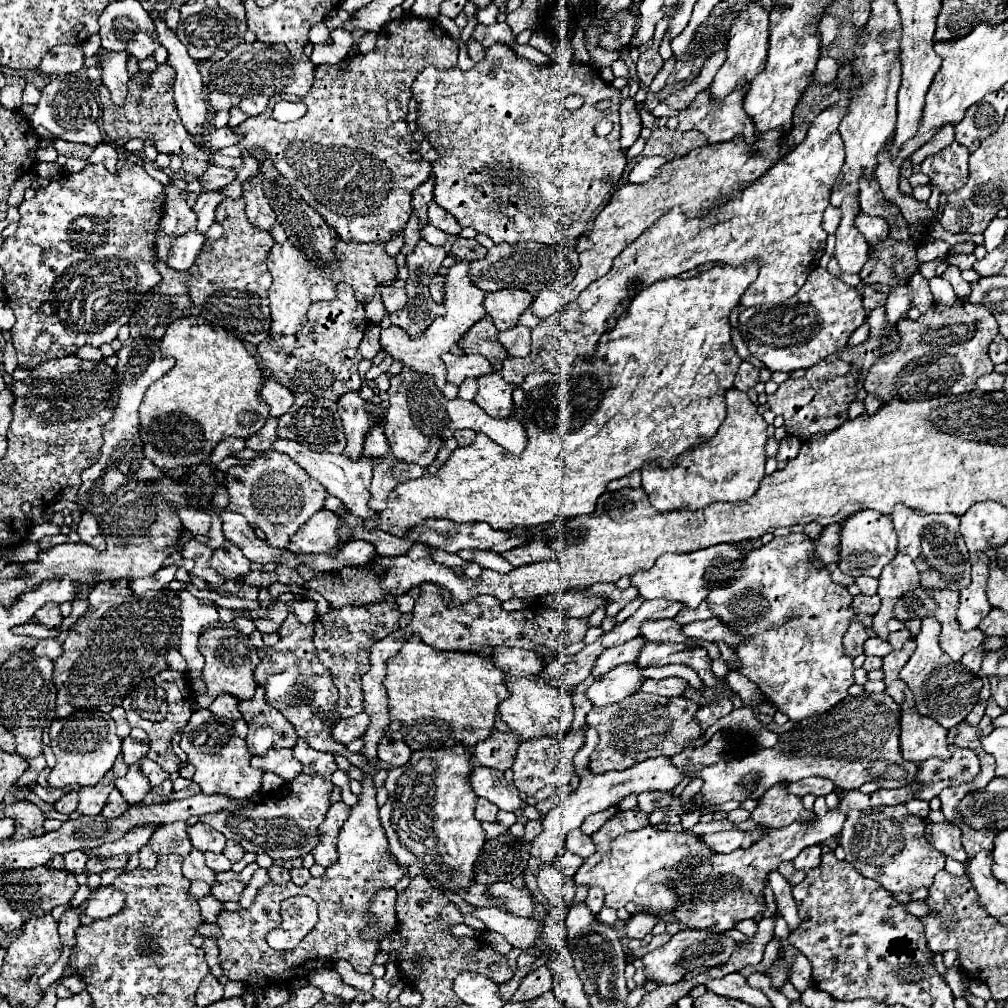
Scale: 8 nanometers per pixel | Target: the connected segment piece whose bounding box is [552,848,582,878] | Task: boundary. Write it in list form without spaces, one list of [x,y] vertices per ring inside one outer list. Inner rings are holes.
[[[564,848],[556,858],[554,858],[554,862],[552,862],[564,876],[574,876],[576,874],[576,870],[582,866],[582,858],[580,856],[576,856],[576,854],[572,854],[568,848]]]

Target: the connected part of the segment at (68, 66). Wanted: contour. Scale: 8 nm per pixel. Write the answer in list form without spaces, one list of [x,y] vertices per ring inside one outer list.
[[[54,46],[40,62],[38,70],[50,76],[62,76],[62,74],[76,74],[84,64],[82,46]]]

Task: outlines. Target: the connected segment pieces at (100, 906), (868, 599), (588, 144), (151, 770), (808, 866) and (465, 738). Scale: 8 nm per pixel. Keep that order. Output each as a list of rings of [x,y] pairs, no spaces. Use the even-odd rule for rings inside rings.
[[[102,886],[94,892],[88,902],[86,914],[92,918],[108,918],[124,908],[124,894],[114,890],[112,886]]]
[[[874,594],[874,596],[854,596],[852,604],[850,604],[850,610],[854,614],[876,614],[880,608],[880,596]]]
[[[492,44],[488,50],[486,50],[486,56],[474,64],[474,68],[470,68],[468,72],[460,70],[458,66],[454,68],[438,68],[438,66],[426,66],[414,80],[412,84],[412,98],[418,100],[418,130],[426,136],[426,140],[436,148],[438,152],[438,160],[432,162],[432,176],[434,176],[434,200],[438,202],[438,206],[442,206],[446,212],[450,212],[460,226],[470,226],[474,228],[476,232],[482,232],[486,236],[490,236],[490,240],[494,244],[498,242],[510,242],[510,244],[516,244],[516,242],[544,242],[544,244],[568,244],[568,246],[574,246],[576,244],[576,236],[580,234],[586,234],[590,230],[590,224],[592,220],[598,216],[598,210],[606,204],[608,196],[614,192],[618,180],[622,178],[622,170],[626,166],[626,156],[618,144],[618,138],[620,138],[620,122],[618,122],[618,98],[620,98],[620,92],[614,90],[612,84],[606,84],[600,74],[596,74],[596,70],[590,66],[590,64],[576,64],[574,70],[568,70],[568,72],[554,72],[552,70],[552,64],[534,64],[526,58],[520,58],[516,56],[506,44]],[[494,62],[500,62],[500,66],[496,68],[496,74],[490,76],[490,70],[494,68]],[[568,96],[582,96],[584,98],[584,104],[578,108],[578,110],[568,110],[564,106],[564,100]],[[600,100],[612,100],[614,106],[608,108],[606,112],[598,110],[598,102]],[[600,120],[612,120],[614,122],[614,137],[598,137],[594,132],[594,126],[600,122]]]
[[[142,758],[140,760],[140,768],[144,770],[144,774],[148,776],[148,780],[150,780],[150,784],[152,786],[158,786],[158,784],[162,784],[170,774],[166,774],[164,770],[162,770],[162,766],[160,764],[156,764],[154,760],[150,760],[150,758]]]
[[[810,846],[810,848],[804,848],[792,862],[794,862],[794,868],[798,870],[804,870],[804,872],[810,872],[812,868],[816,868],[820,864],[820,846]]]
[[[413,635],[386,664],[384,686],[388,692],[390,722],[402,724],[410,750],[438,750],[462,744],[474,752],[476,742],[494,730],[498,704],[508,698],[504,672],[490,660],[472,652],[442,652]]]

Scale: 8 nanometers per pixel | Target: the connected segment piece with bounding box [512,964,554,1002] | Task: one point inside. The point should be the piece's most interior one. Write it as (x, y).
(540, 981)

